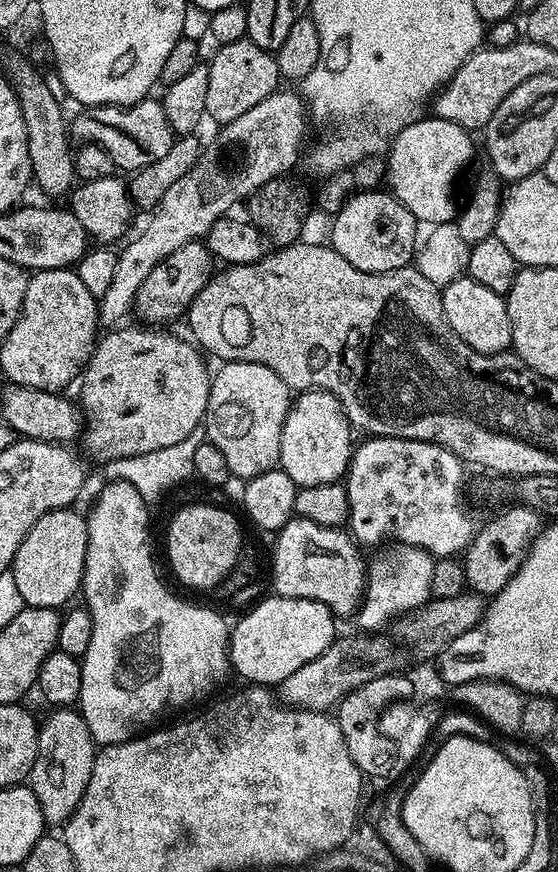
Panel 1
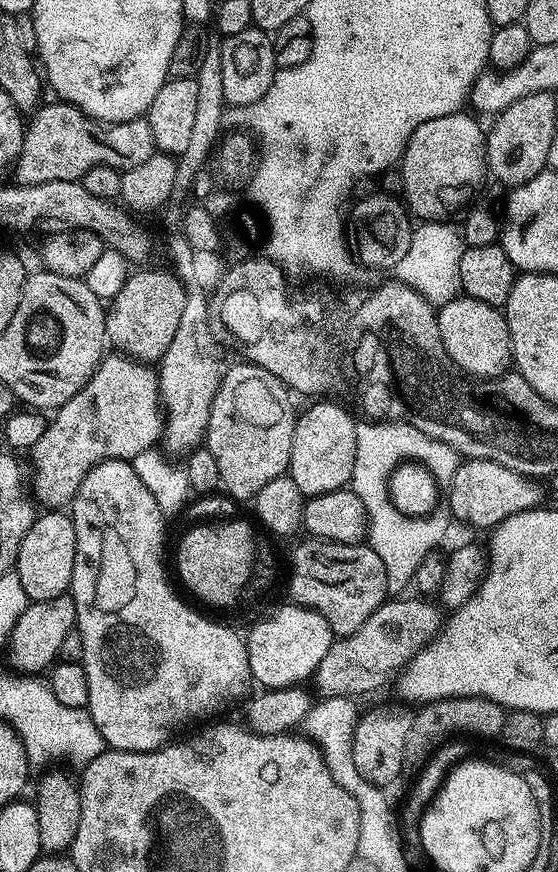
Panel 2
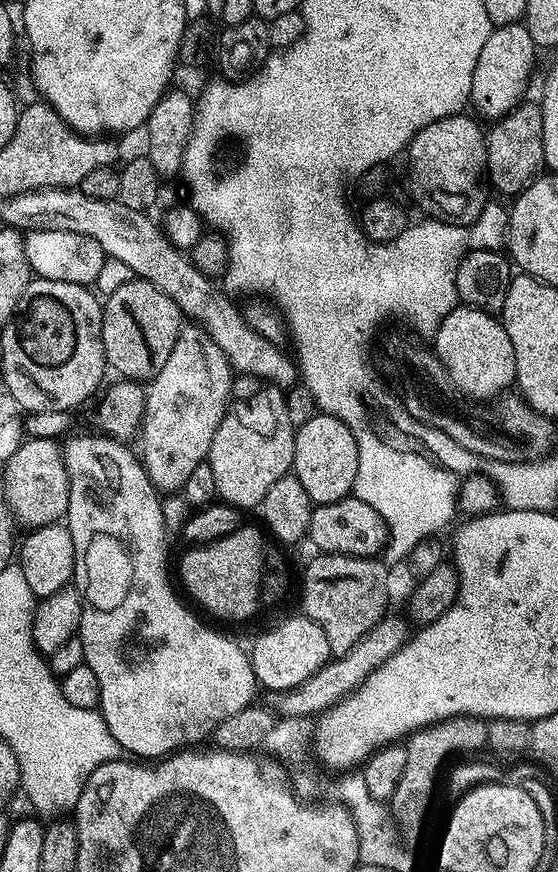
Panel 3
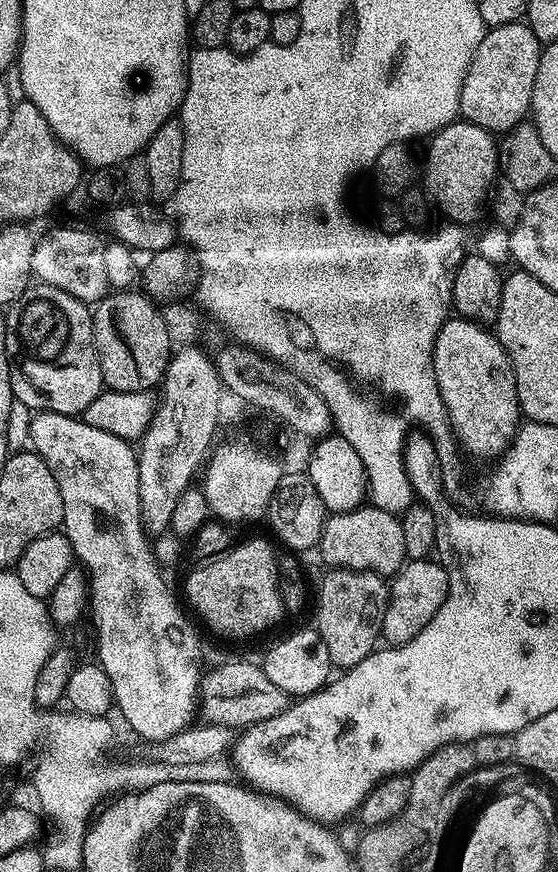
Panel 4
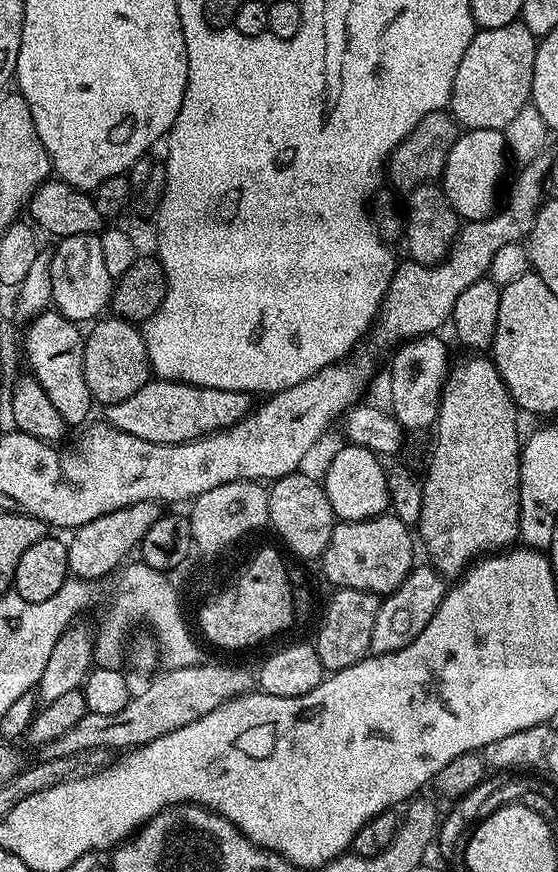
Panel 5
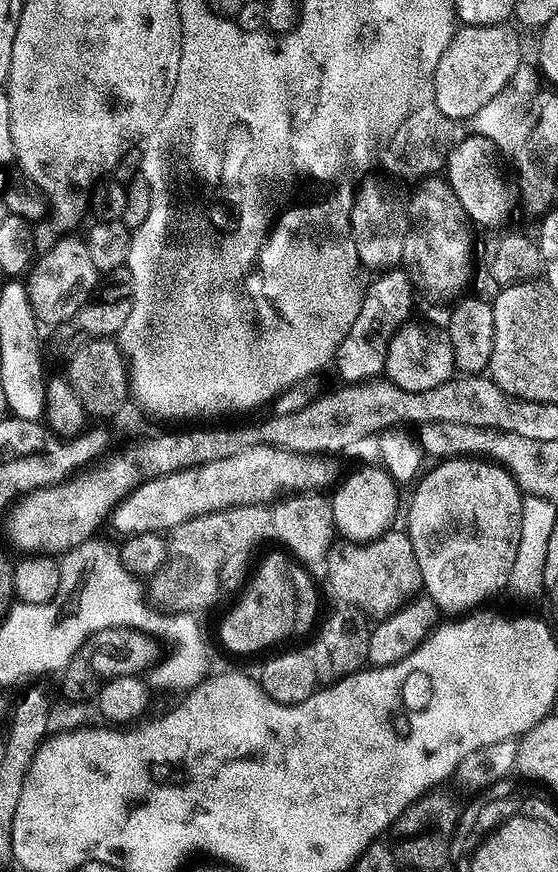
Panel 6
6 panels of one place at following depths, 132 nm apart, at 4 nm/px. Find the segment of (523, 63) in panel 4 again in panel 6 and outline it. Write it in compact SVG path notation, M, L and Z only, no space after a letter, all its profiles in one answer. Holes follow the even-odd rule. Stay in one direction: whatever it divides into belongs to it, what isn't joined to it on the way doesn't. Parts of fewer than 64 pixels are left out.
M508 24L457 27L450 46L446 46L442 58L438 58L438 70L434 70L431 103L436 104L438 110L449 118L468 122L505 89L524 58L520 40L510 27Z

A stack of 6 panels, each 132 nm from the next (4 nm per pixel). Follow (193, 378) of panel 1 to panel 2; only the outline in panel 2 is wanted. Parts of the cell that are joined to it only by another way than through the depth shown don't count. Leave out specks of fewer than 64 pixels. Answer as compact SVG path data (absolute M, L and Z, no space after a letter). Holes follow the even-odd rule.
M125 354L105 355L94 370L90 382L70 398L62 407L55 409L54 418L47 421L47 428L36 445L30 449L32 462L36 466L36 478L32 481L39 503L48 510L60 510L71 505L78 486L95 464L104 460L126 460L131 462L136 455L155 449L165 435L165 413L162 411L160 378L151 363L141 362Z

